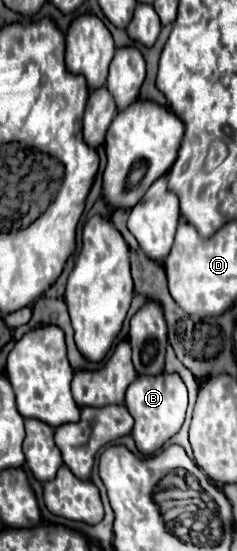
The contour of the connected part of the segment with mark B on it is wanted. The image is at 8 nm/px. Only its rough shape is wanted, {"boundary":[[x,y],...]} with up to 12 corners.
{"boundary":[[178,374],[138,376],[126,390],[136,448],[150,456],[180,430]]}

